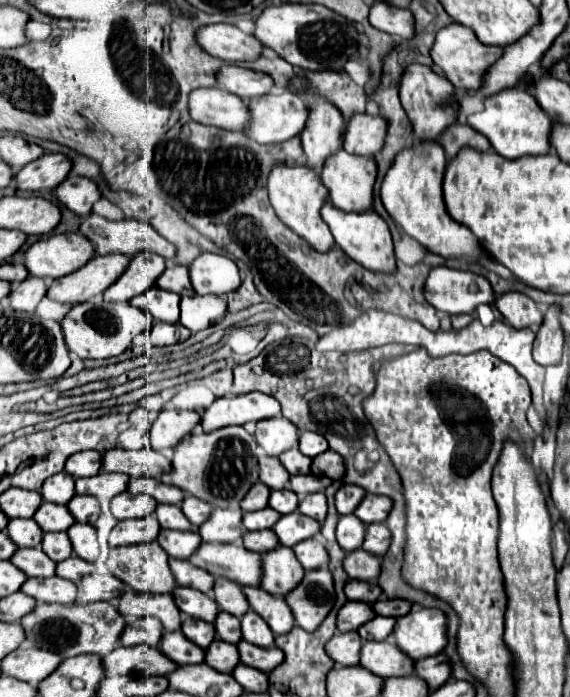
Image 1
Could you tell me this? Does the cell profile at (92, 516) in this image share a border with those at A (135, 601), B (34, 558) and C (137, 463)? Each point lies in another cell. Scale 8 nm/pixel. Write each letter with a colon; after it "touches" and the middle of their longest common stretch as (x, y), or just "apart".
A: apart
B: apart
C: apart

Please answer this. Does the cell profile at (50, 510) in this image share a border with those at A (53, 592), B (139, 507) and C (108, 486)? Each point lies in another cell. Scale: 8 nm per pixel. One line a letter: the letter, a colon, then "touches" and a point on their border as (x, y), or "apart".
A: apart
B: apart
C: apart

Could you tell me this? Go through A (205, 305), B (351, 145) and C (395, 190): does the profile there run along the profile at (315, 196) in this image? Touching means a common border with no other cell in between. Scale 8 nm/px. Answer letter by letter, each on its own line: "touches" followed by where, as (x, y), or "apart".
A: apart
B: apart
C: apart

